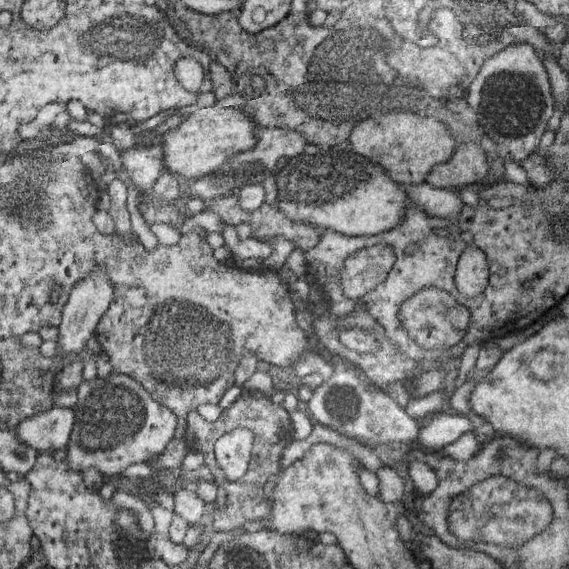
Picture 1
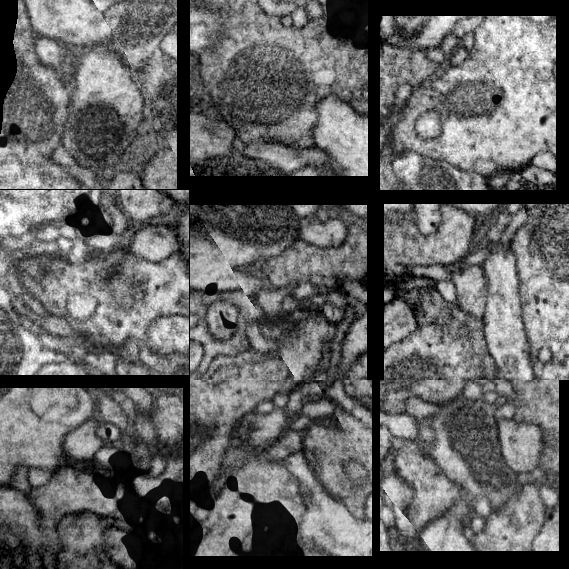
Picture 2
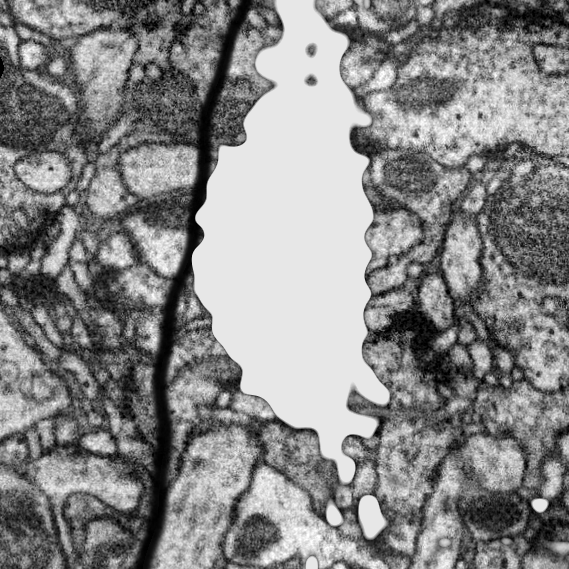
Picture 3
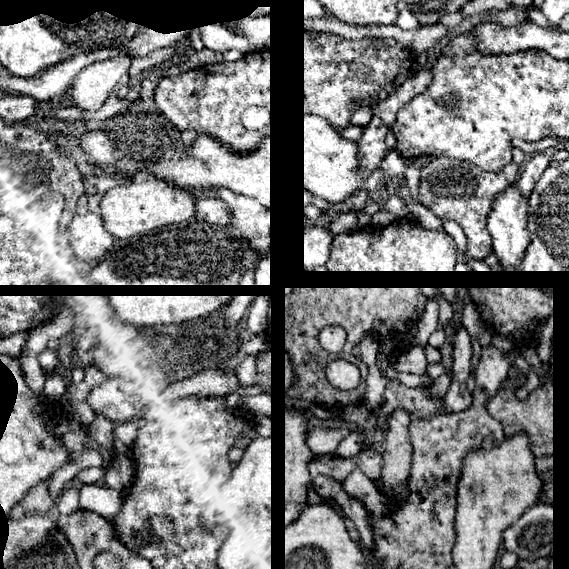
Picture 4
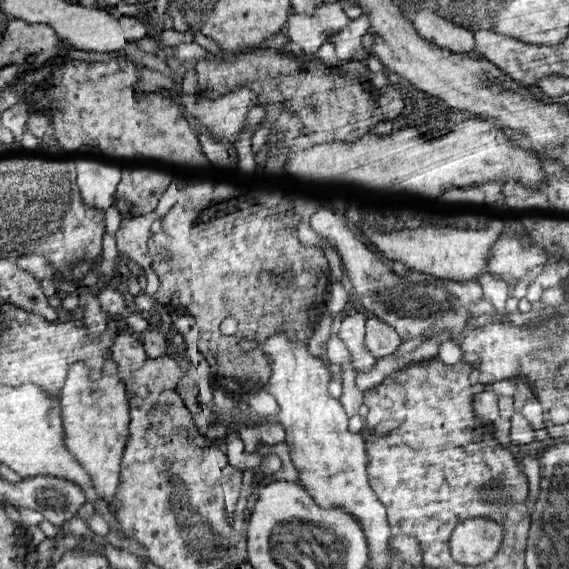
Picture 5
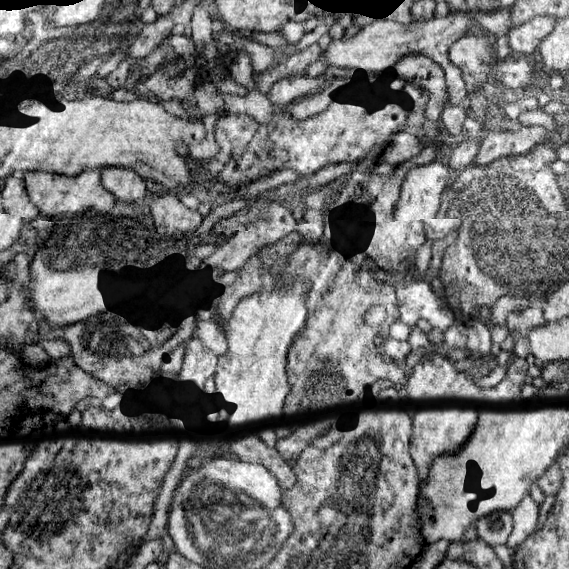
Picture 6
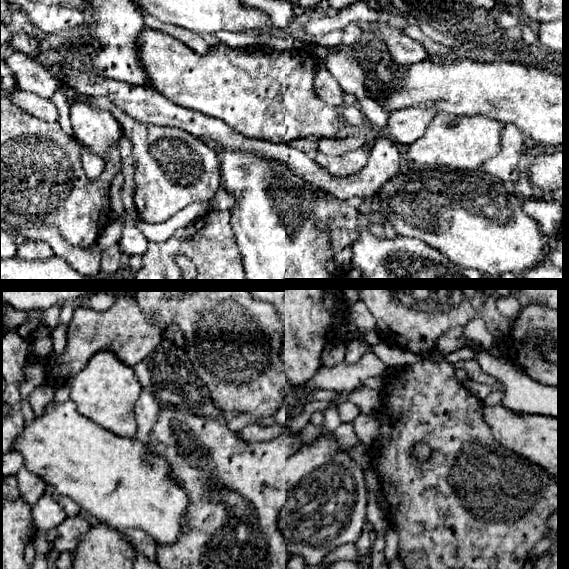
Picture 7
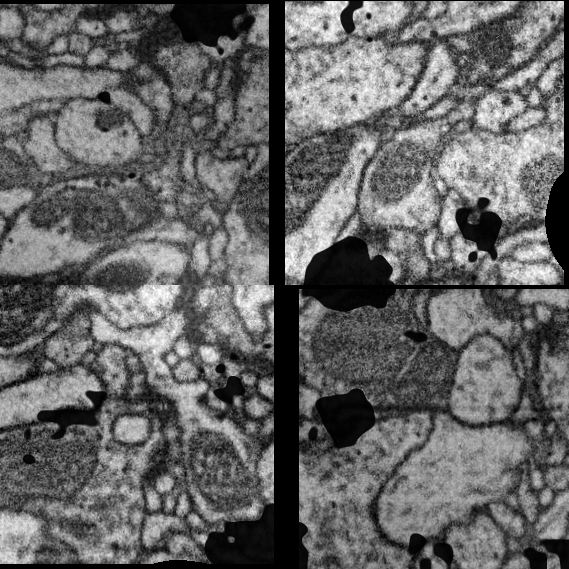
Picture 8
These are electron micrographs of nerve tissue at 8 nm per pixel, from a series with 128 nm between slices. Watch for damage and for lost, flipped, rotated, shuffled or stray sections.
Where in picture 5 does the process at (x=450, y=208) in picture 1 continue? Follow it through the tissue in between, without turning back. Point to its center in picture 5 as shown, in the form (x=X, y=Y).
(x=507, y=257)

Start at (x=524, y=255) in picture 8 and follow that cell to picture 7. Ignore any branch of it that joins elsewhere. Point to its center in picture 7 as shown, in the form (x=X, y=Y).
(x=36, y=249)

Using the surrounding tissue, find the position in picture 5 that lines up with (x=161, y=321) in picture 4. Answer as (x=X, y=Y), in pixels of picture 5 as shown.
(x=425, y=266)

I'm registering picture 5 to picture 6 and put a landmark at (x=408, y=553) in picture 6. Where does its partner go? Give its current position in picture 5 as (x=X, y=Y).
(x=135, y=526)

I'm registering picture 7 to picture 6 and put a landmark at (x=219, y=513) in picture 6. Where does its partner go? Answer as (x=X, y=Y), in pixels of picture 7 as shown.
(x=313, y=508)

